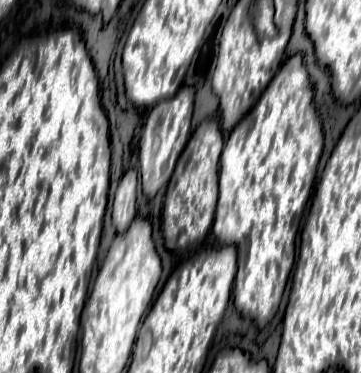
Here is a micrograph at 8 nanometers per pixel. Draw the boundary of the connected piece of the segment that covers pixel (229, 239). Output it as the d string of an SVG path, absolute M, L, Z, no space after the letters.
M295 53L281 65L277 75L271 79L269 87L263 91L261 99L253 105L253 109L249 109L249 113L243 115L237 127L233 127L221 153L219 197L213 221L213 235L221 245L237 247L239 259L233 285L233 303L237 311L241 311L245 317L255 319L259 327L265 327L279 307L285 279L293 261L295 235L313 189L321 151L323 129L317 117L317 109L313 105L311 79L305 69L303 55Z

